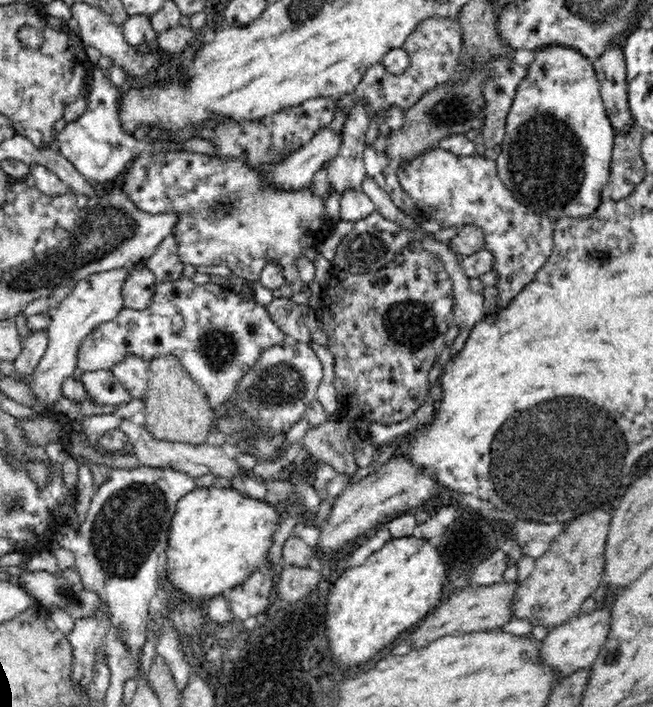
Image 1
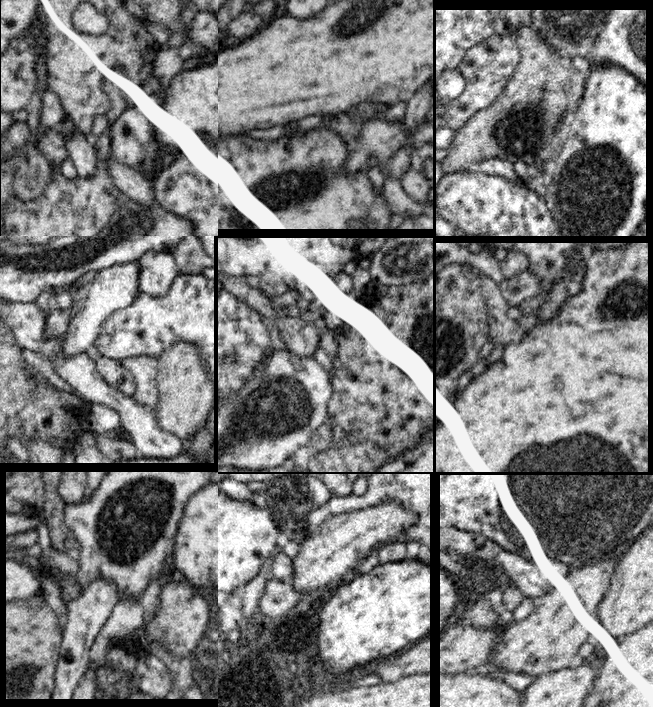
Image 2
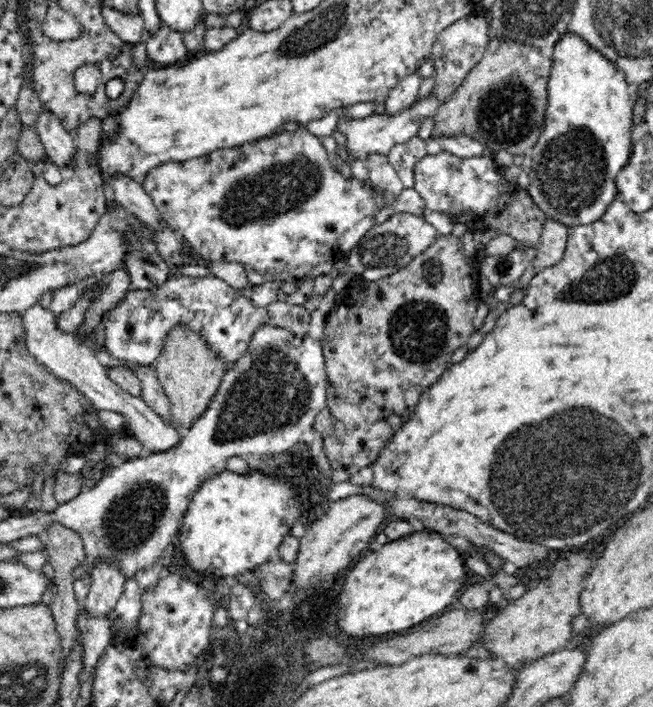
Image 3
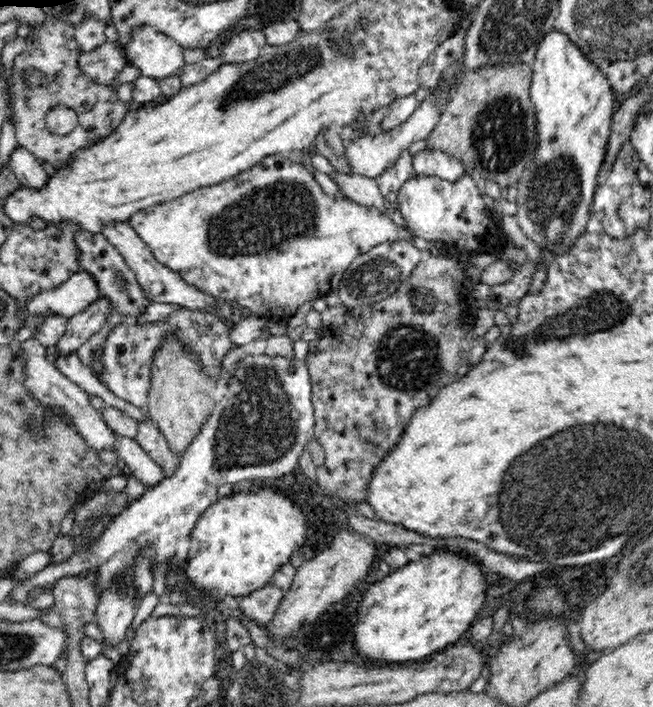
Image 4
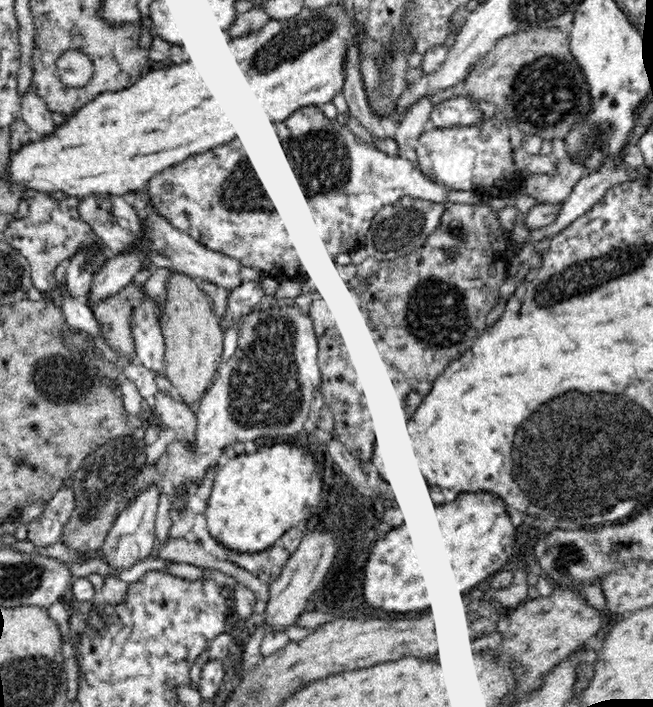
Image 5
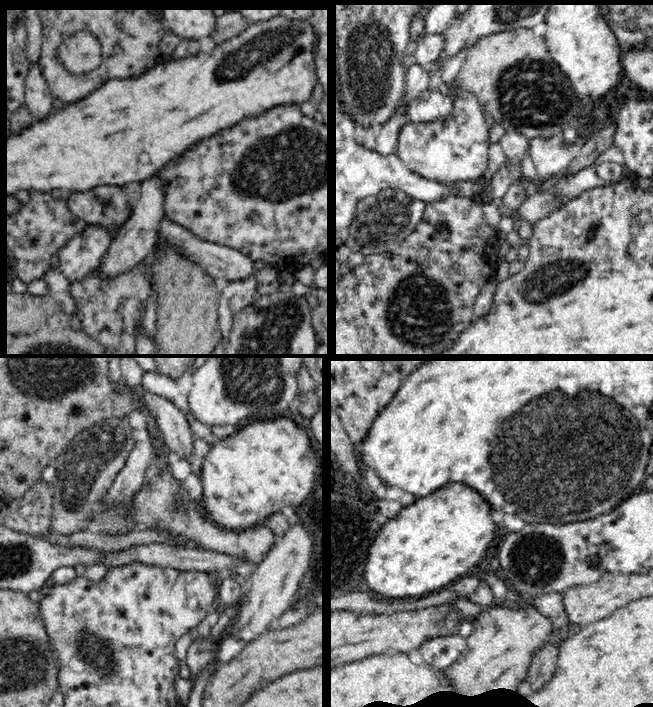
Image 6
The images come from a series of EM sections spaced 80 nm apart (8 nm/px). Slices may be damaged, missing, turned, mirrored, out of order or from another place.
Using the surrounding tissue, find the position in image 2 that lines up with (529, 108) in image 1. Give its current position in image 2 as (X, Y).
(583, 139)

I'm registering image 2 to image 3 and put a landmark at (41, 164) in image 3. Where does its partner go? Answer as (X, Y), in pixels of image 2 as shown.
(59, 163)

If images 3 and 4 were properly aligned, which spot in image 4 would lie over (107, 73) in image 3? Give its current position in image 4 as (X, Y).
(82, 119)

